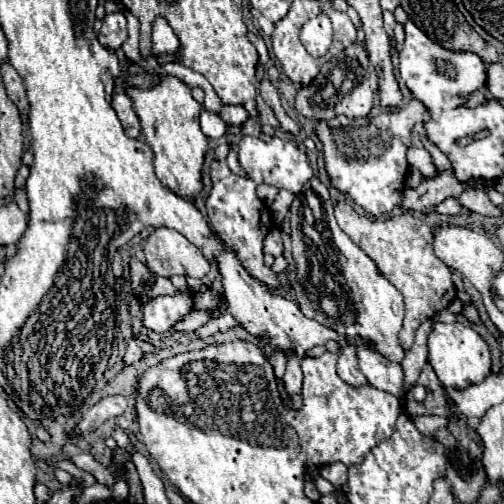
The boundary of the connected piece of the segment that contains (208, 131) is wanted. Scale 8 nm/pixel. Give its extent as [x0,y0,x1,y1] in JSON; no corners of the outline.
[200,112,226,138]

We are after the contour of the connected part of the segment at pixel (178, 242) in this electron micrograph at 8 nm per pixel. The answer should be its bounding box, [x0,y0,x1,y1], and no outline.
[144,228,210,278]

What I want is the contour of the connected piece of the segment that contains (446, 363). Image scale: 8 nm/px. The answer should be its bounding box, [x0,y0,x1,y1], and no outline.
[428,322,490,388]

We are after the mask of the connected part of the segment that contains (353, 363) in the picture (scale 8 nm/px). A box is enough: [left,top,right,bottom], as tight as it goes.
[338,344,366,386]

